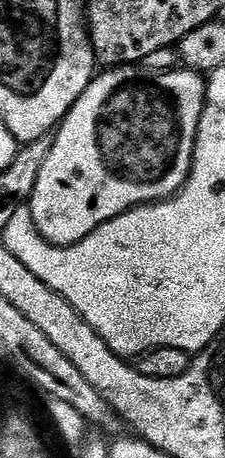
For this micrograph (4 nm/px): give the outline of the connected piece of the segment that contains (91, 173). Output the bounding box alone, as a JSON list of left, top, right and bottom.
[28,65,207,247]

